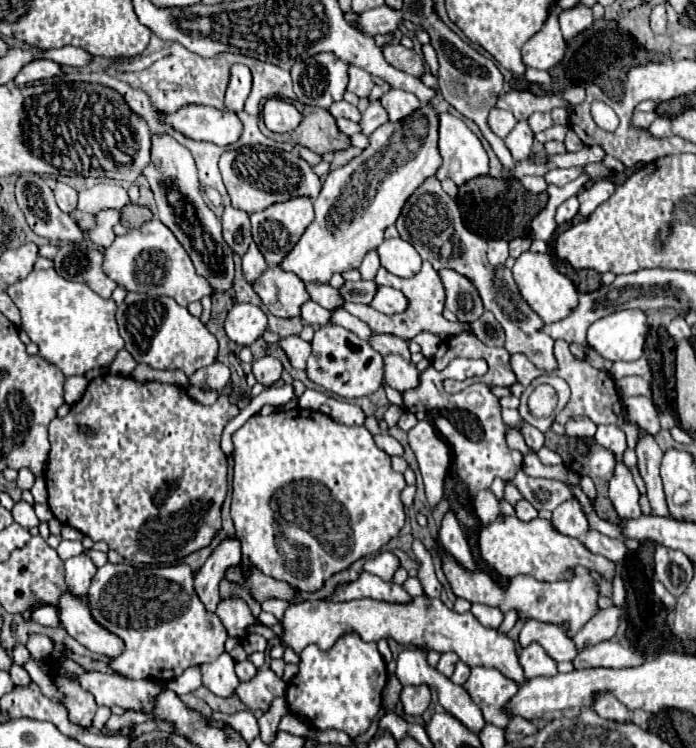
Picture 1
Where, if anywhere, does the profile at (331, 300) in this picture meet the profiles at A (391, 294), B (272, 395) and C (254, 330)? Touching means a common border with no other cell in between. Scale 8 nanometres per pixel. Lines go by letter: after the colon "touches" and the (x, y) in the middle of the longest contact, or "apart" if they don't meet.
A: apart
B: apart
C: apart

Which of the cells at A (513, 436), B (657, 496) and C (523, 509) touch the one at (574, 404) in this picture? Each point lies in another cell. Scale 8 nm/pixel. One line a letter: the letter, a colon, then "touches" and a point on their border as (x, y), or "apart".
A: apart
B: touches (637, 435)
C: apart

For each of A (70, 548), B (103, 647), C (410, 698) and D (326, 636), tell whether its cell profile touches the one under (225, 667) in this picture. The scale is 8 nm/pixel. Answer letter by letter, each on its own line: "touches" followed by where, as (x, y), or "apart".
A: apart
B: apart
C: apart
D: apart

